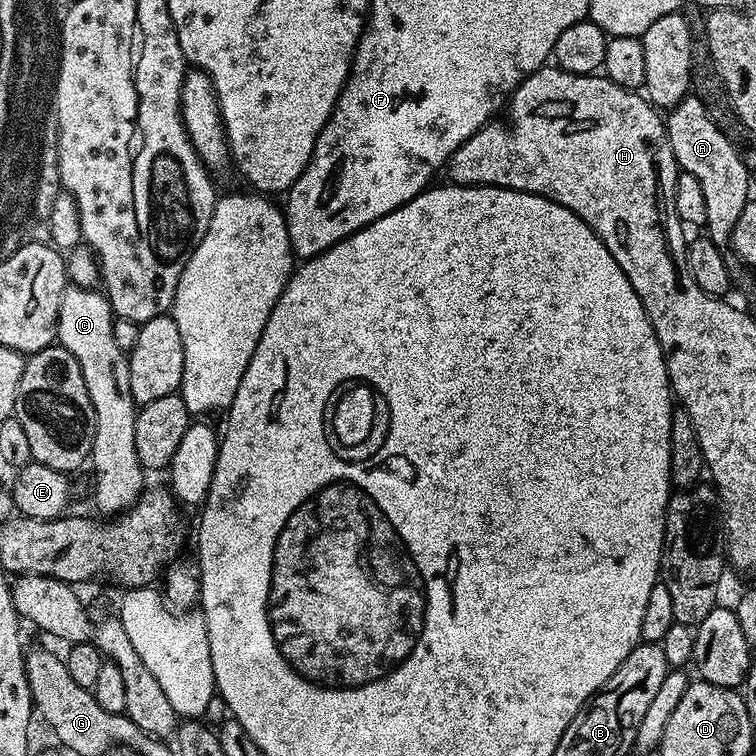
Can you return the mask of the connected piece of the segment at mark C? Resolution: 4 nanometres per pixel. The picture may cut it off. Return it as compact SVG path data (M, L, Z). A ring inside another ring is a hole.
M69 286L62 294L62 306L58 306L58 326L56 335L60 347L70 350L78 358L90 402L94 406L94 442L90 464L96 467L96 508L101 517L111 518L124 511L145 491L145 469L140 466L138 450L134 448L134 422L138 406L130 394L130 370L126 352L119 348L115 340L114 313L108 297L96 288L78 288Z

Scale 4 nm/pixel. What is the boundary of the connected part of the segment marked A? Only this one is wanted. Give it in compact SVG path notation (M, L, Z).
M695 94L685 96L671 108L666 116L666 127L679 171L694 174L694 178L698 178L698 183L702 185L702 194L707 200L704 223L706 236L714 246L721 250L727 249L732 242L734 225L742 215L742 206L746 206L750 199L750 173L745 157L740 157L741 149L731 144L722 130L718 130L704 101Z

